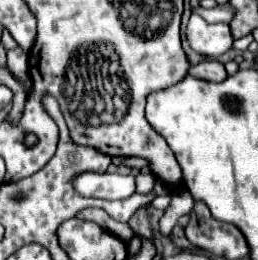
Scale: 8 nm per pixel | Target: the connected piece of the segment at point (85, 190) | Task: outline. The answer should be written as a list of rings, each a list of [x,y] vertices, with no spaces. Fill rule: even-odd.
[[[85,172],[75,178],[75,188],[83,196],[93,198],[107,198],[107,200],[123,200],[135,194],[135,178],[125,174],[95,174]]]

